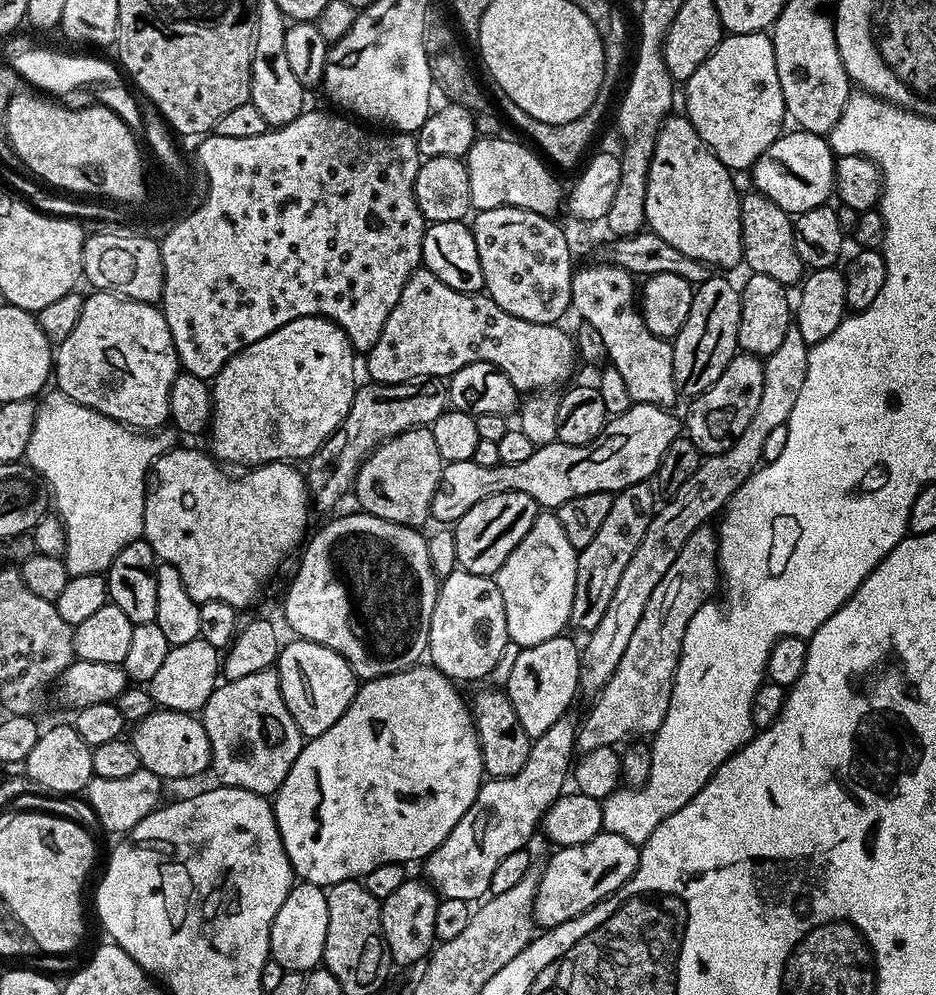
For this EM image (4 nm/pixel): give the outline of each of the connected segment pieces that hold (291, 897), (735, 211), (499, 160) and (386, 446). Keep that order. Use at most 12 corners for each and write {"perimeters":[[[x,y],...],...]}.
{"perimeters":[[[293,883],[270,926],[286,972],[321,967],[328,893]],[[668,116],[645,221],[716,270],[743,261],[733,173]],[[481,136],[466,165],[473,209],[555,217],[562,188],[527,143]],[[431,427],[385,440],[356,471],[361,509],[429,523],[442,461]]]}

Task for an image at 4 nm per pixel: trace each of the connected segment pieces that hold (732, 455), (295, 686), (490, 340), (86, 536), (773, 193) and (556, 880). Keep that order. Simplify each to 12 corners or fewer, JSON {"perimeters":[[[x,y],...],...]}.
{"perimeters":[[[786,330],[750,426],[653,516],[580,648],[581,693],[622,662],[654,586],[723,513],[787,424],[809,347]],[[292,638],[274,667],[305,738],[356,696],[346,658]],[[410,274],[378,342],[373,384],[490,362],[517,393],[578,364],[556,322]],[[64,392],[26,463],[64,523],[68,575],[143,537],[152,463],[177,447]],[[788,130],[754,161],[751,187],[799,214],[823,208],[836,156]],[[601,831],[540,868],[535,927],[578,918],[634,874],[640,848]]]}

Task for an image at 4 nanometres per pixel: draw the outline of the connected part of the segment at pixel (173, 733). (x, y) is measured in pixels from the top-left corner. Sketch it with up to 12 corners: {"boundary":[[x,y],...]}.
{"boundary":[[160,708],[135,721],[140,767],[161,780],[209,771],[203,719]]}

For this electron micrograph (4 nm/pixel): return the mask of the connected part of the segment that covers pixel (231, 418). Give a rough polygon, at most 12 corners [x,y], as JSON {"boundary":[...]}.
{"boundary":[[303,316],[210,384],[211,455],[307,461],[358,387],[336,321]]}

